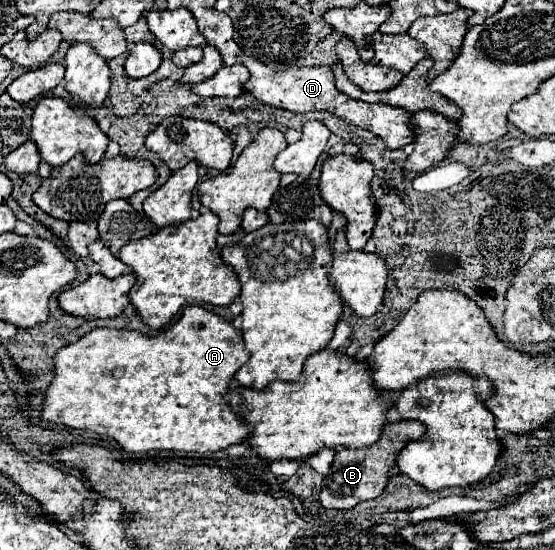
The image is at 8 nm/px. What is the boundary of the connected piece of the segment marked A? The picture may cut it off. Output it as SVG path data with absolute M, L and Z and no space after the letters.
M188 306L178 322L160 336L144 336L134 330L96 328L54 354L54 378L44 392L40 418L110 436L126 452L136 454L150 450L218 452L232 444L240 444L248 436L248 428L224 398L230 378L248 358L250 354L244 350L242 334L230 322L202 306Z

